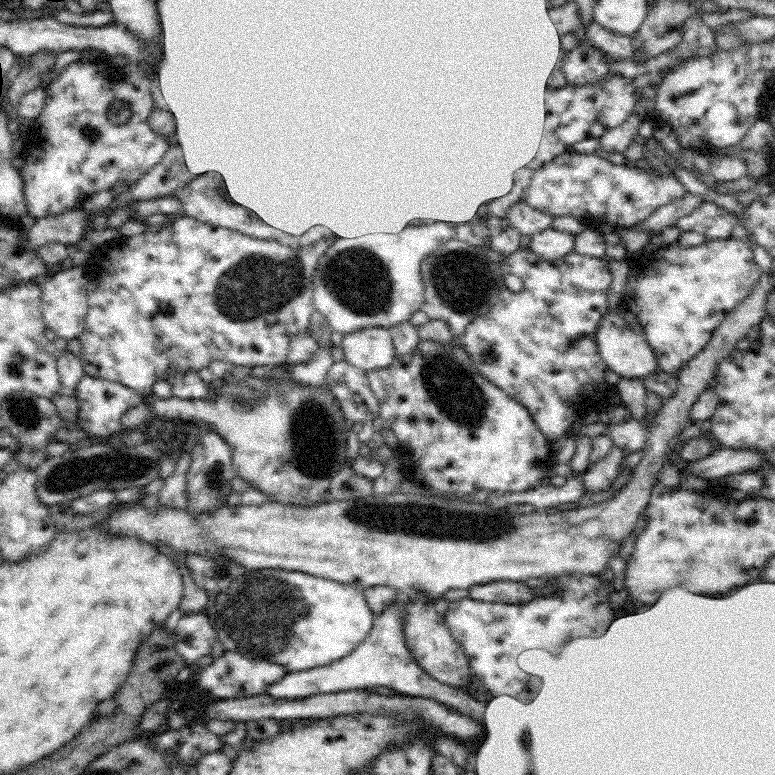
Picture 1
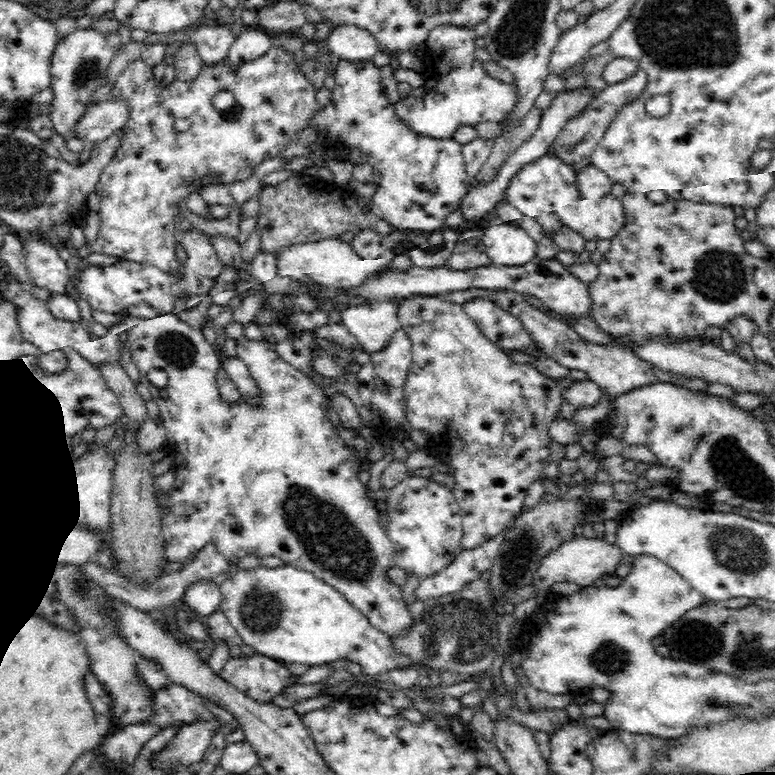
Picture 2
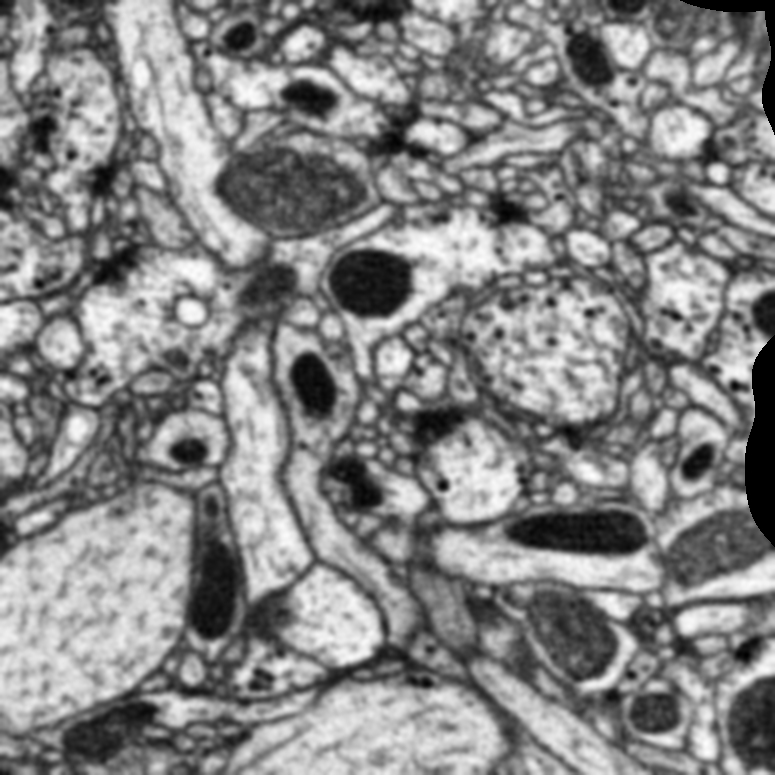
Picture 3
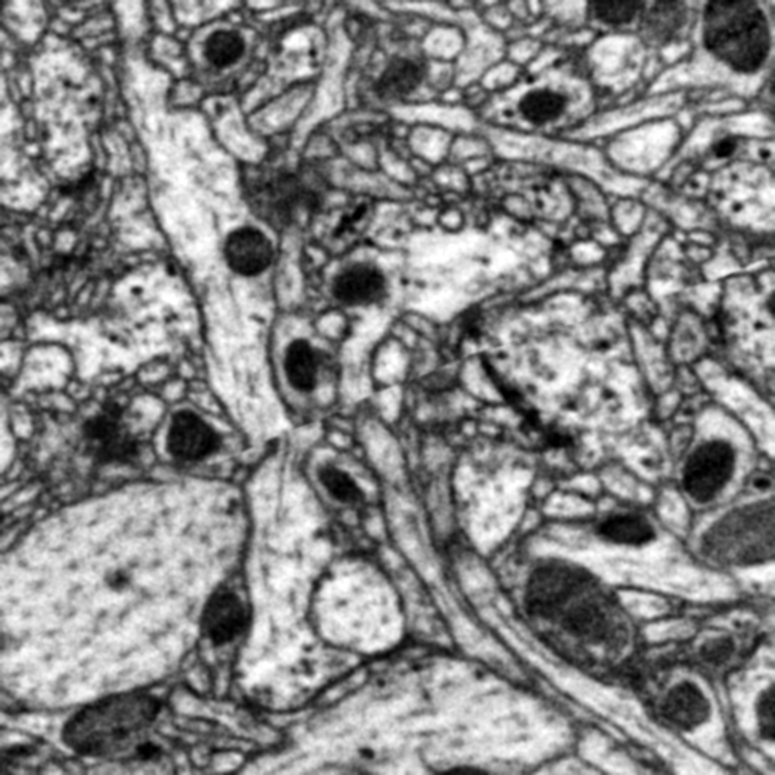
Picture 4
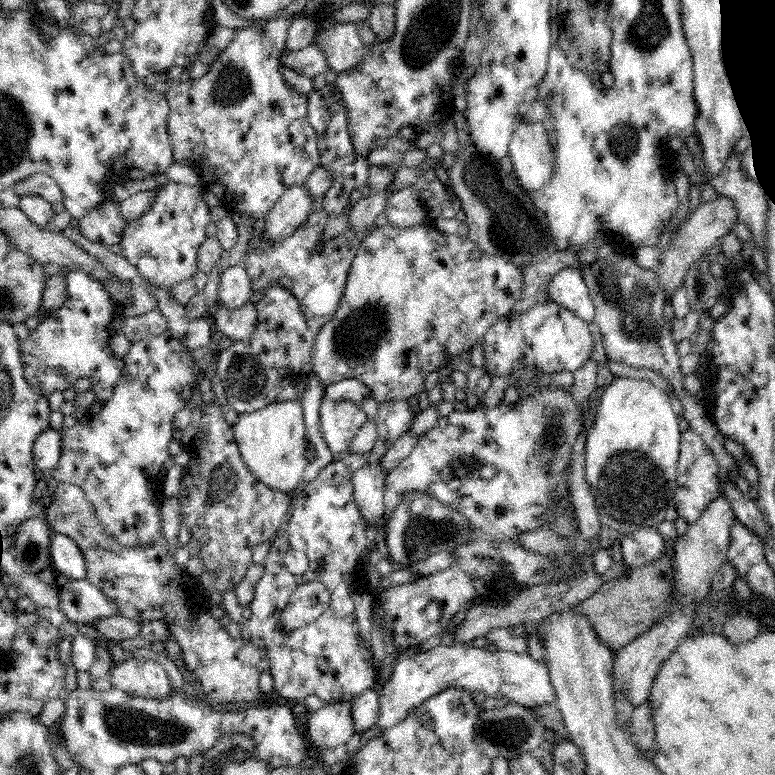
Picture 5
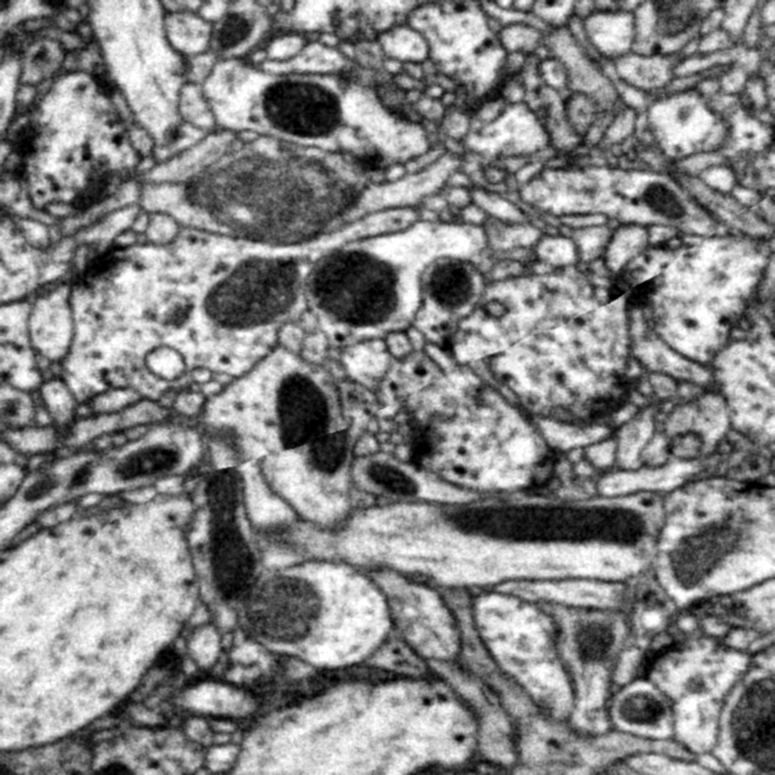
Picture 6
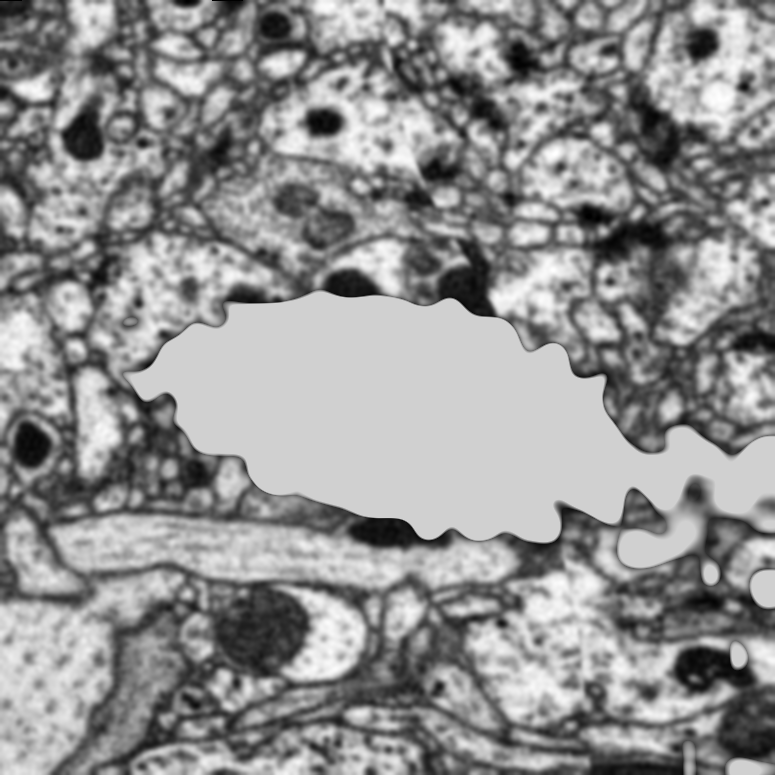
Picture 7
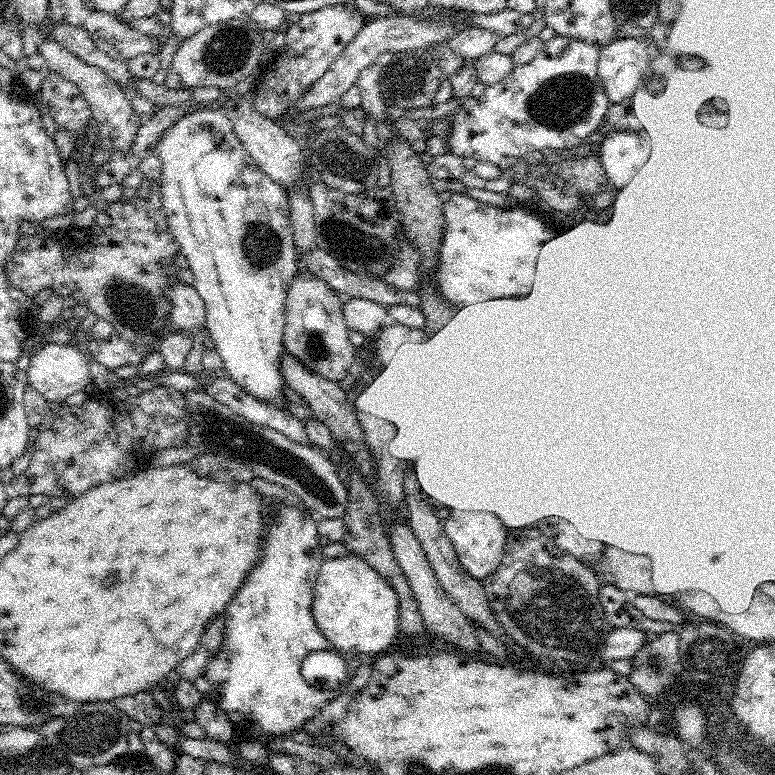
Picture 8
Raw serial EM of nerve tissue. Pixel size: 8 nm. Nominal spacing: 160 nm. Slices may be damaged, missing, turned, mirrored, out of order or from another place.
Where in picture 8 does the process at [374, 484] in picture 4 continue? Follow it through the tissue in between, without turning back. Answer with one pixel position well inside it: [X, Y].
[310, 474]

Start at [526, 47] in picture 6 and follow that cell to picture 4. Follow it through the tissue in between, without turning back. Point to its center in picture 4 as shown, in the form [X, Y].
[485, 47]

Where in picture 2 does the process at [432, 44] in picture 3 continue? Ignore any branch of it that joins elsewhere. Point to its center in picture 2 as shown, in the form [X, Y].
[351, 42]

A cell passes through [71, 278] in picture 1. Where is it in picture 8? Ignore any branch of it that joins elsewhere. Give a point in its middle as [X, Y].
[58, 372]

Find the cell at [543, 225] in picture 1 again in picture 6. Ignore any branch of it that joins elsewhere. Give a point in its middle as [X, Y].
[493, 206]

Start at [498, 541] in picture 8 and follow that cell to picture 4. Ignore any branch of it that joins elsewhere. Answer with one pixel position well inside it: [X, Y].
[492, 480]

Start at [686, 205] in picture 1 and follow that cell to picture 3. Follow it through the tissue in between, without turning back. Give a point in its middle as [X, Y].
[629, 261]

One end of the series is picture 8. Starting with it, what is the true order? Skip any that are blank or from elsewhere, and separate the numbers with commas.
8, 4, 3, 6, 1, 7, 5, 2

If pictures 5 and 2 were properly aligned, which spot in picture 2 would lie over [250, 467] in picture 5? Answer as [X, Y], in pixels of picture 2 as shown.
[317, 242]

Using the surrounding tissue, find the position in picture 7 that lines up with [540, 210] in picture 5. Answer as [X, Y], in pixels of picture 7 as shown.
[544, 579]

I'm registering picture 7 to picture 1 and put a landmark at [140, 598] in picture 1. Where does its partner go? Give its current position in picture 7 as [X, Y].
[144, 612]

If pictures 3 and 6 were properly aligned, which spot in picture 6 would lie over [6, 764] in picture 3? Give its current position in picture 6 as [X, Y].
[17, 758]

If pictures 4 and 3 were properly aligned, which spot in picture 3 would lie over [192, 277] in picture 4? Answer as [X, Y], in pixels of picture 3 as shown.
[204, 272]

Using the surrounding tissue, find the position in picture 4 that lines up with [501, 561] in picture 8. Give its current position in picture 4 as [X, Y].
[513, 556]

